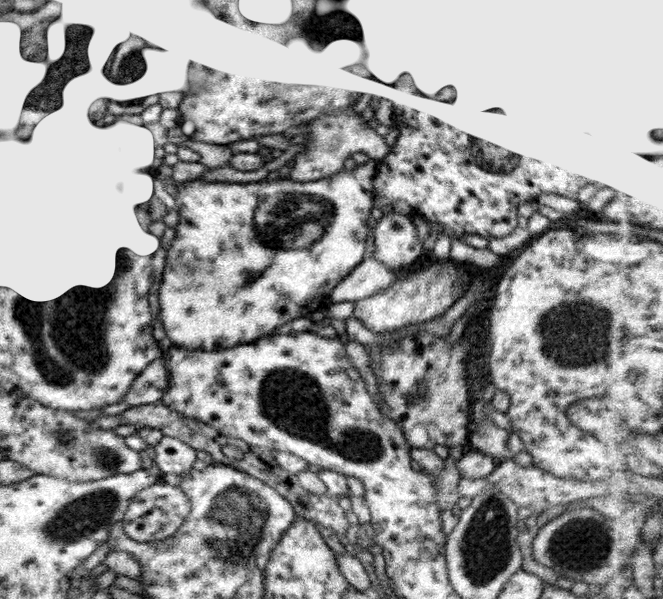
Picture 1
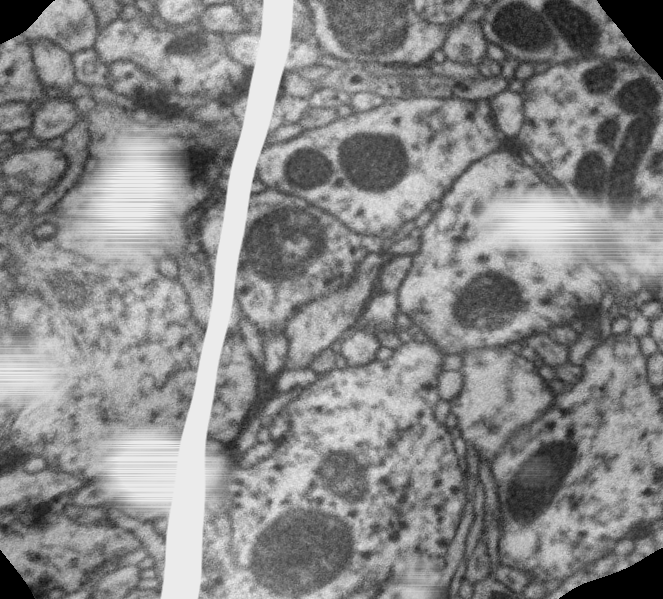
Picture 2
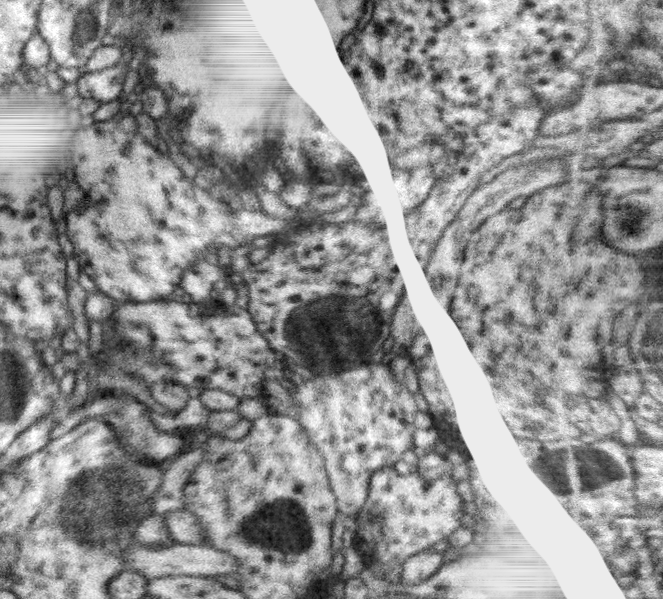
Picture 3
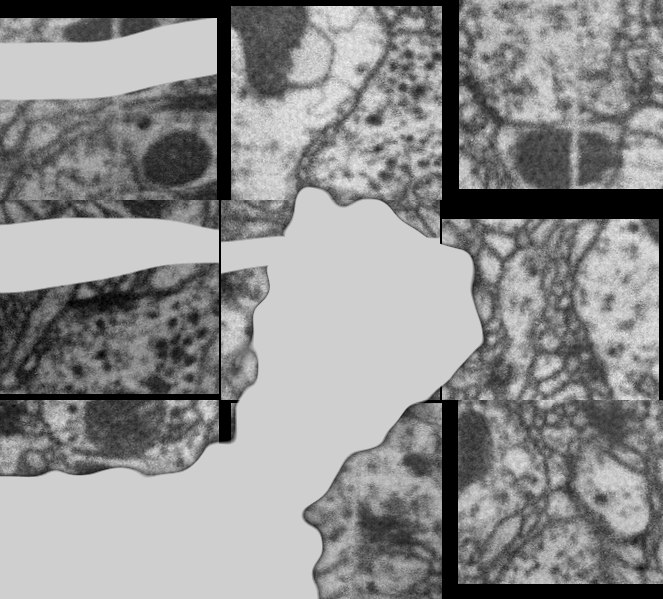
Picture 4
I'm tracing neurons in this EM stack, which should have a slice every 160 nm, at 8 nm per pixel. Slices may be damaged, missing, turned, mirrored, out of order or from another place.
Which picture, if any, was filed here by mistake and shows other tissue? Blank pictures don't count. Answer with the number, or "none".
none

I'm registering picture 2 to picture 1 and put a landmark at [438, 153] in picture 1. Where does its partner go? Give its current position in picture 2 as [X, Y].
[384, 430]

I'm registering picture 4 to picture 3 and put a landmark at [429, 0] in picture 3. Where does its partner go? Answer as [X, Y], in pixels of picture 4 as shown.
[421, 81]

